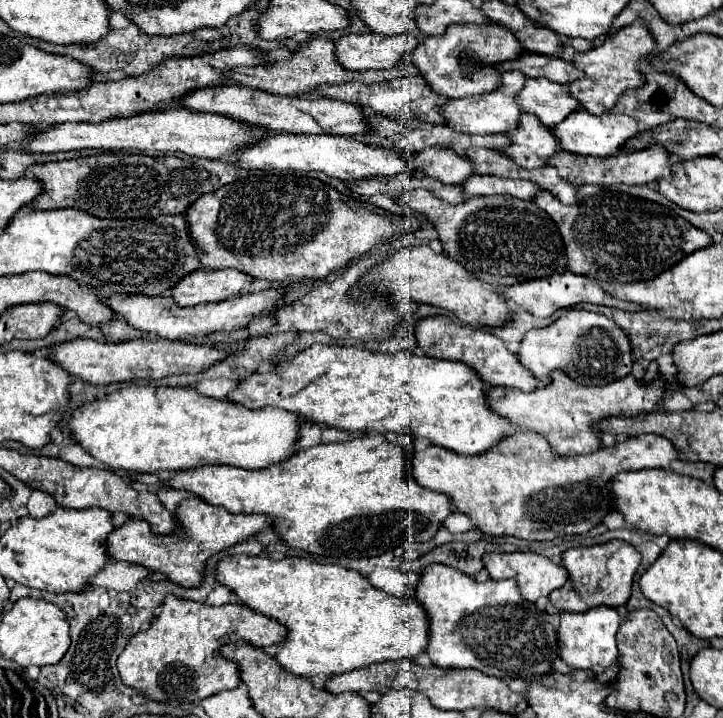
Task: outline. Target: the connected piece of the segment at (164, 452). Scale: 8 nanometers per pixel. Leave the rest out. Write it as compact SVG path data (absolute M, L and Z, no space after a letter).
M127 386L121 388L117 392L107 394L103 400L95 400L89 402L81 408L77 408L71 418L67 420L69 430L73 432L73 436L77 438L77 442L83 446L85 452L89 452L95 460L103 462L109 470L129 470L129 472L157 472L157 470L189 470L189 468L197 468L197 466L205 466L205 464L229 464L229 466L241 466L241 468L267 468L271 464L277 464L285 458L289 458L295 452L295 442L297 442L297 430L301 426L299 416L293 416L291 412L283 412L279 408L261 408L261 410L247 410L243 406L237 406L233 402L227 400L215 400L215 398L207 398L201 396L189 388L155 388L155 386Z

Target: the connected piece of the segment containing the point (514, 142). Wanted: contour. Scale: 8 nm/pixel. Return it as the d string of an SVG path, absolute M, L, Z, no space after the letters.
M521 114L519 128L515 128L515 132L505 132L505 136L511 144L499 150L523 168L543 168L549 156L559 152L555 136L531 114Z

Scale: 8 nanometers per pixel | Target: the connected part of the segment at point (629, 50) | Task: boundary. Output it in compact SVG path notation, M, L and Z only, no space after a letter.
M637 18L631 26L621 28L617 34L605 38L601 44L593 46L591 50L575 54L573 66L583 70L585 76L569 84L571 96L575 96L581 102L581 106L591 114L603 114L611 110L625 90L643 86L643 76L639 74L637 64L639 64L639 58L653 52L653 48L655 48L655 40L651 32L645 28L645 22Z

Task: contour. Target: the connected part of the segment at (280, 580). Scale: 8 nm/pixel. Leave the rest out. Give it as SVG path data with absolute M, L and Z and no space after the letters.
M239 554L239 556L225 556L223 560L219 560L215 578L219 584L227 586L239 598L241 604L253 608L259 614L279 620L279 624L287 628L285 642L275 660L283 670L295 676L303 678L311 678L317 674L333 676L385 660L415 658L417 654L425 652L429 622L423 608L419 604L413 604L411 600L395 598L373 588L369 580L355 570L331 564L325 566L311 562L307 558L269 560L267 556Z

